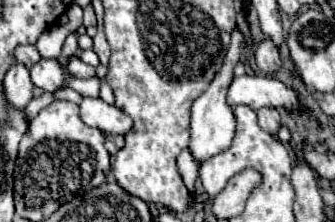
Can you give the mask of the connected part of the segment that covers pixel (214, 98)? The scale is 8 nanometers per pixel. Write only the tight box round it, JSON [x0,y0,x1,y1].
[190,29,244,165]

